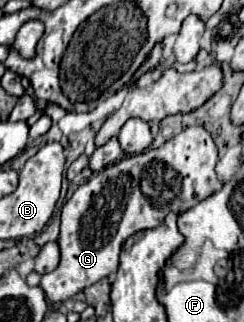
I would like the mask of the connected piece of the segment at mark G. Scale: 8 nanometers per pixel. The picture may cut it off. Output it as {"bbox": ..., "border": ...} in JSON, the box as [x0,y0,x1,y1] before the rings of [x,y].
{"bbox":[39,125,223,303],"border":[[[193,125],[157,149],[123,157],[77,187],[61,209],[61,261],[51,273],[45,273],[39,283],[47,299],[53,303],[65,301],[115,273],[119,251],[127,237],[143,229],[153,229],[169,211],[185,213],[219,191],[223,181],[215,171],[217,159],[219,153],[211,133],[203,125]]]}

